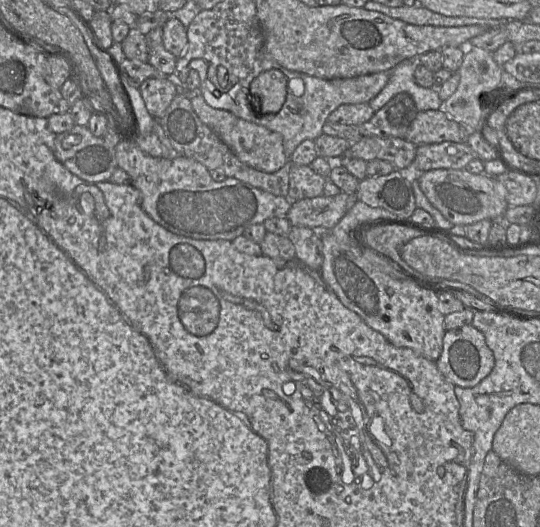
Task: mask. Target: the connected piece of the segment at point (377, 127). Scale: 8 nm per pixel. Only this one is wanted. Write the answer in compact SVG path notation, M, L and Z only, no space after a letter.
M399 93L375 112L370 120L356 126L363 137L395 137L405 139L408 129L418 113L412 97Z

